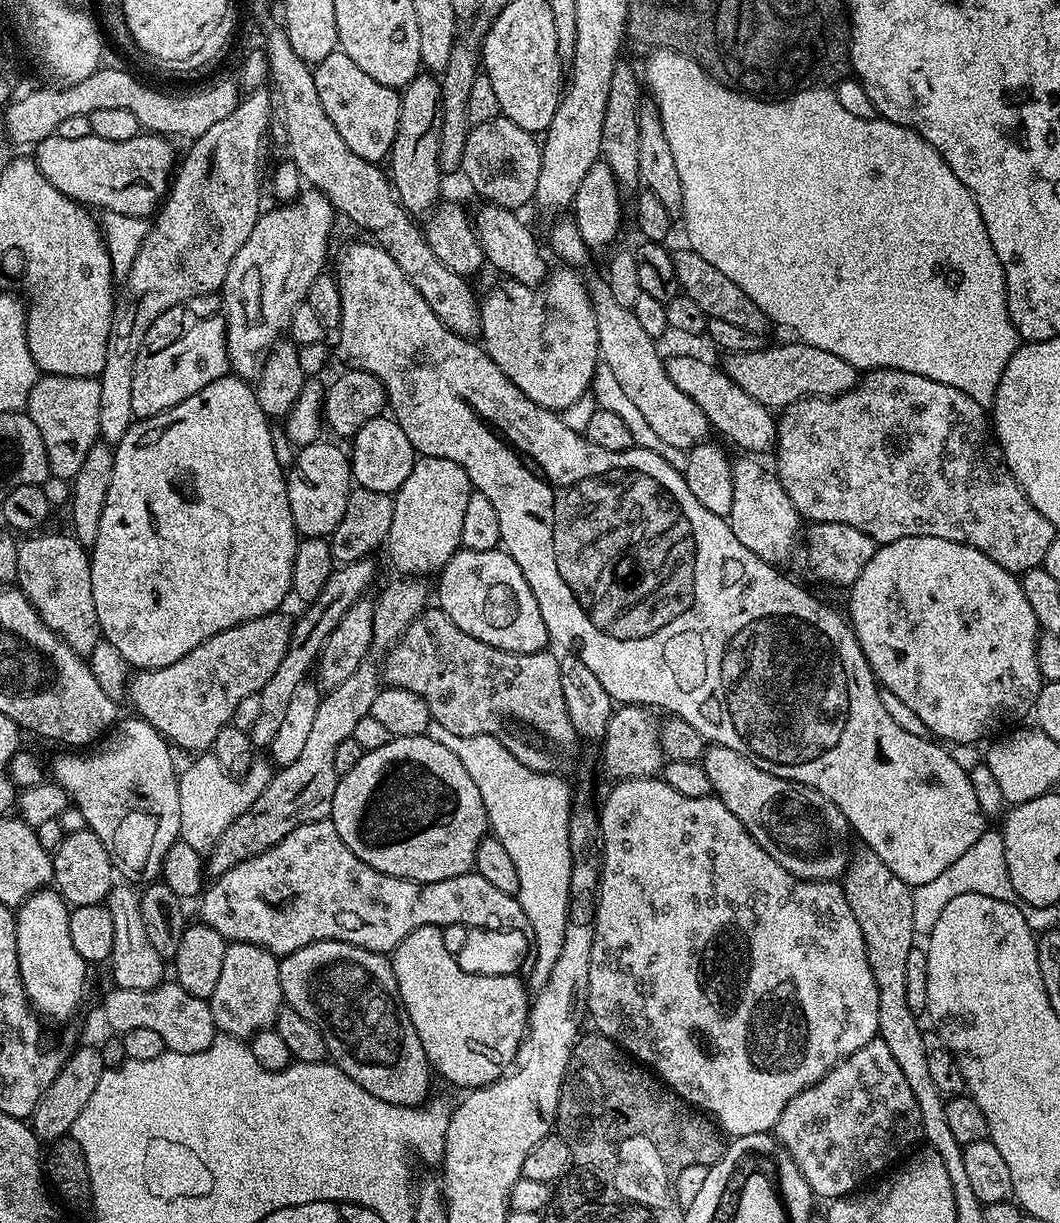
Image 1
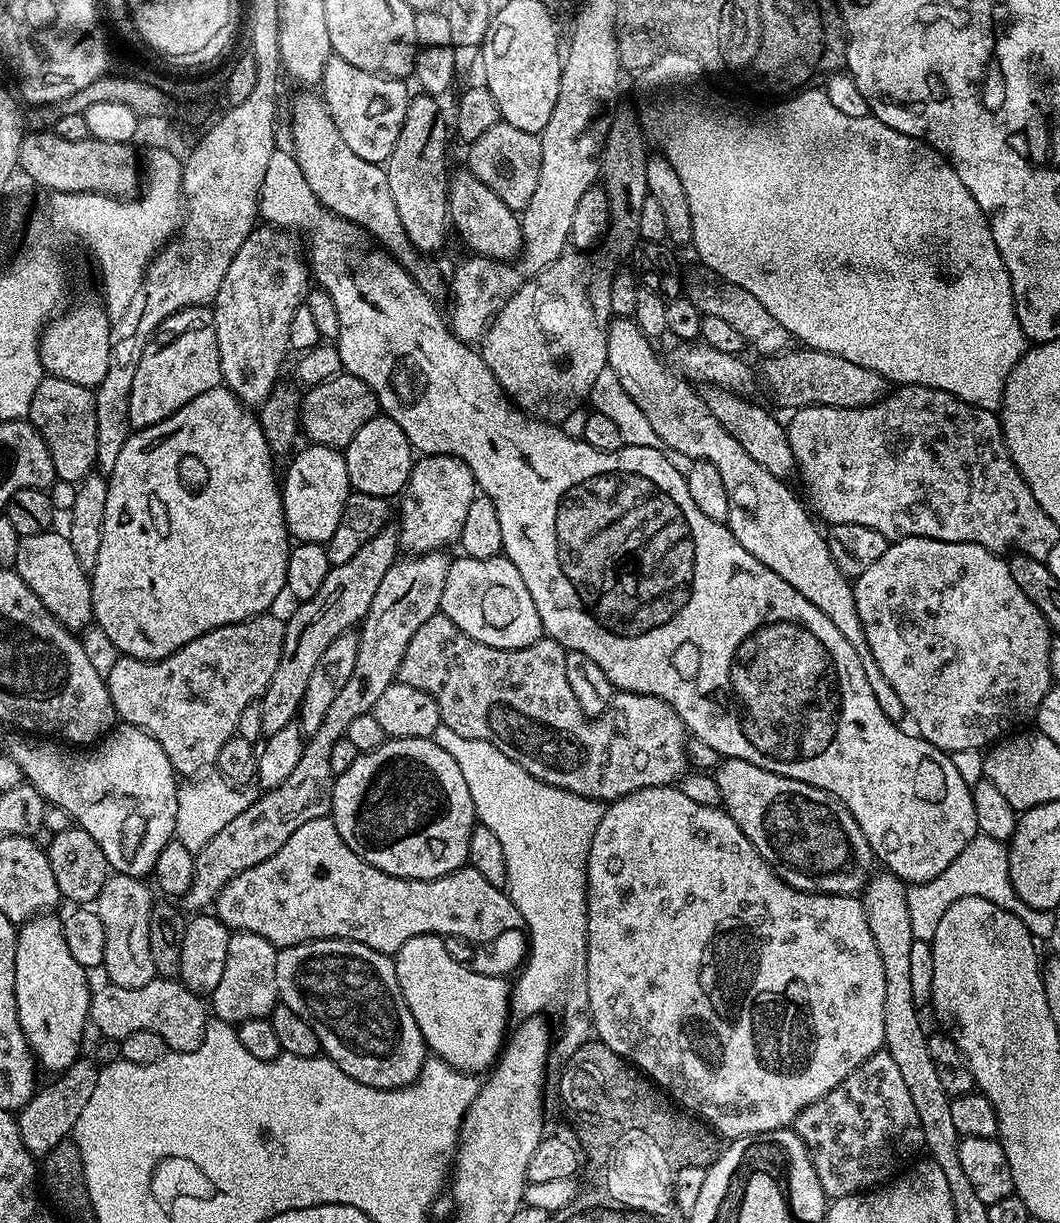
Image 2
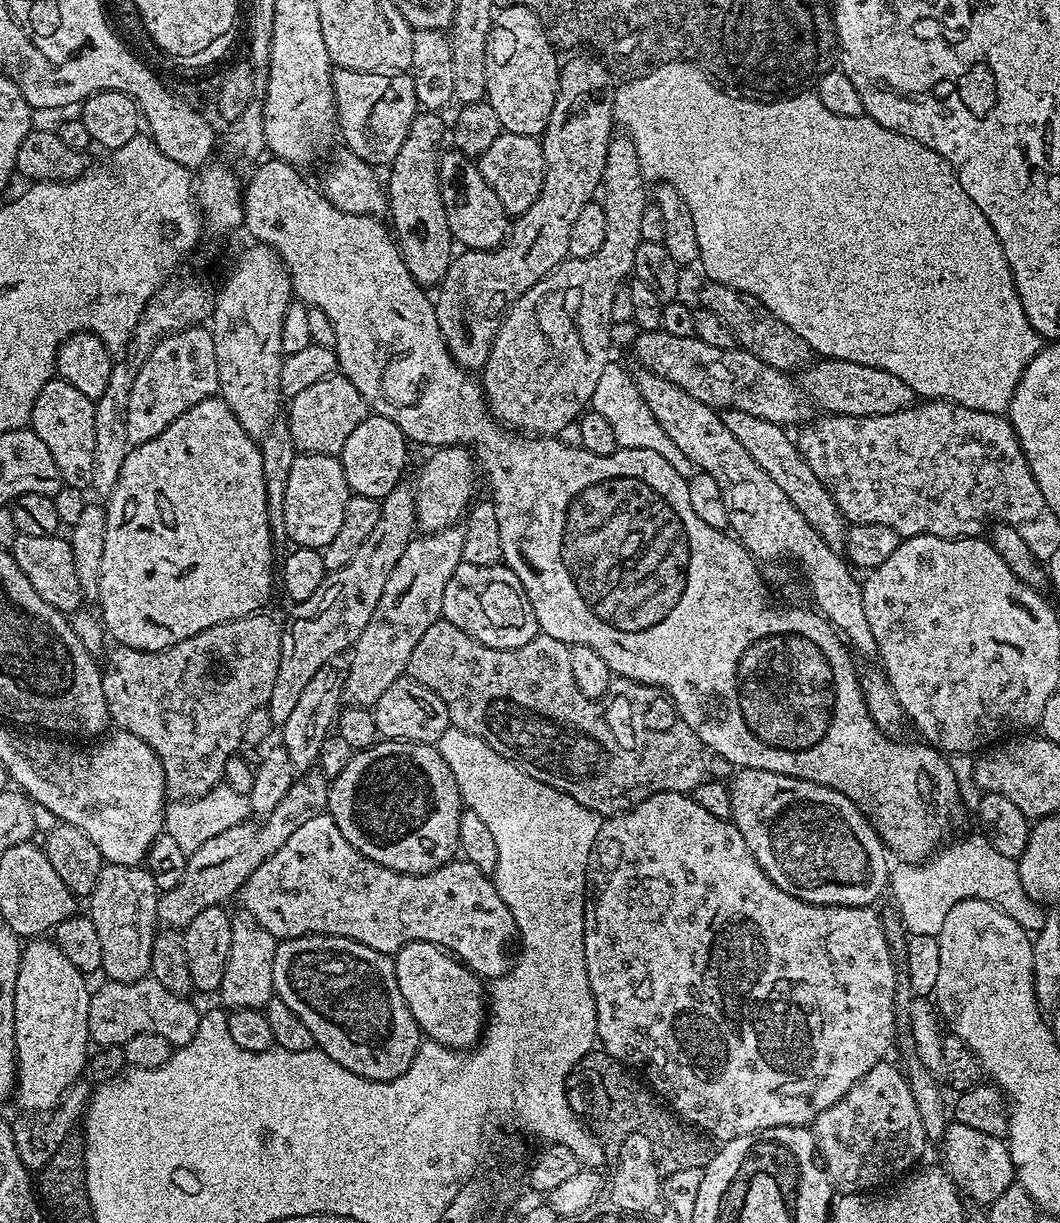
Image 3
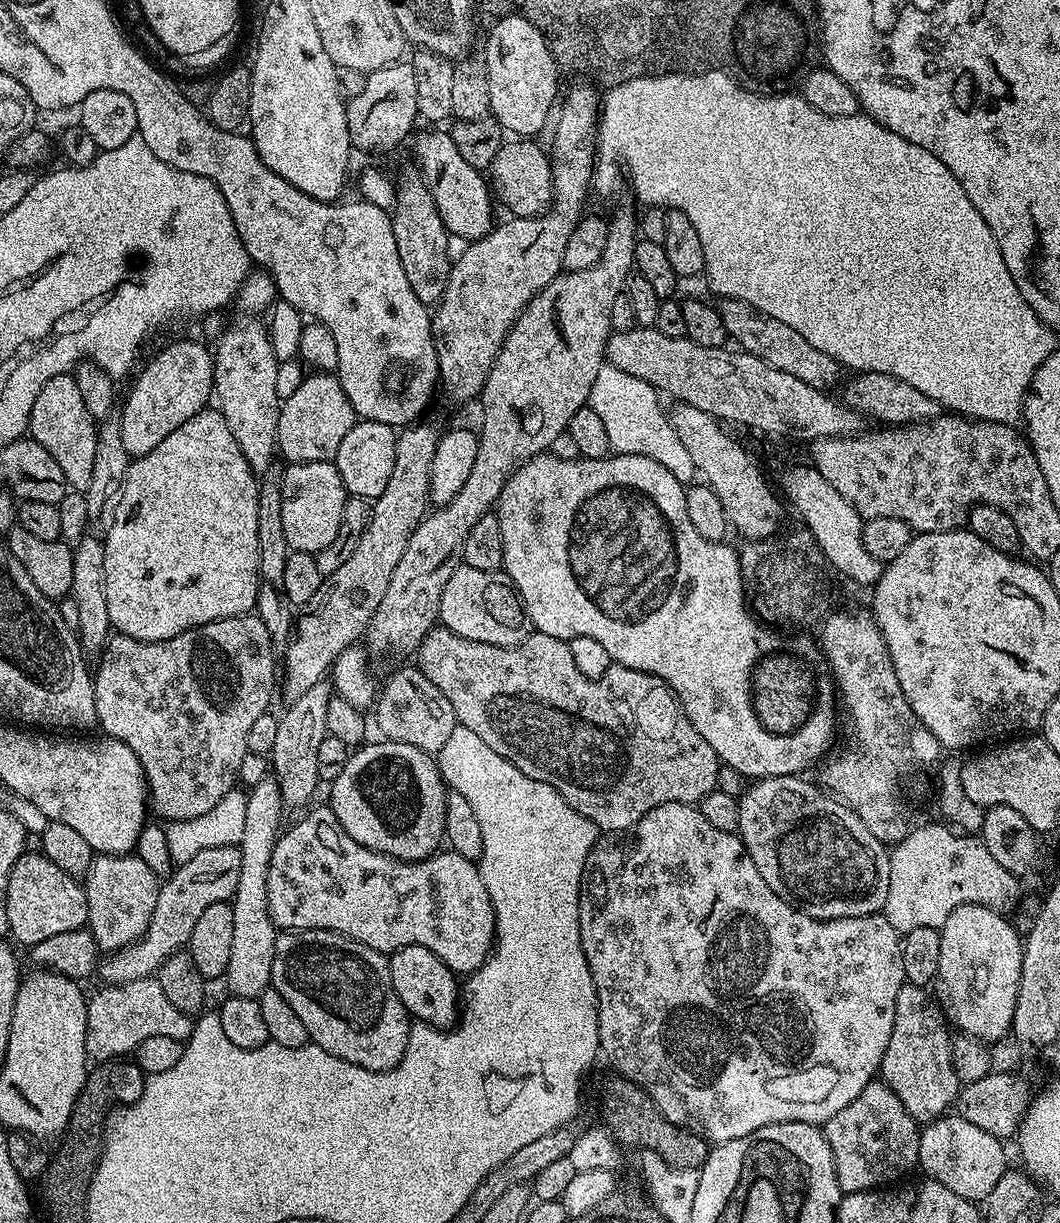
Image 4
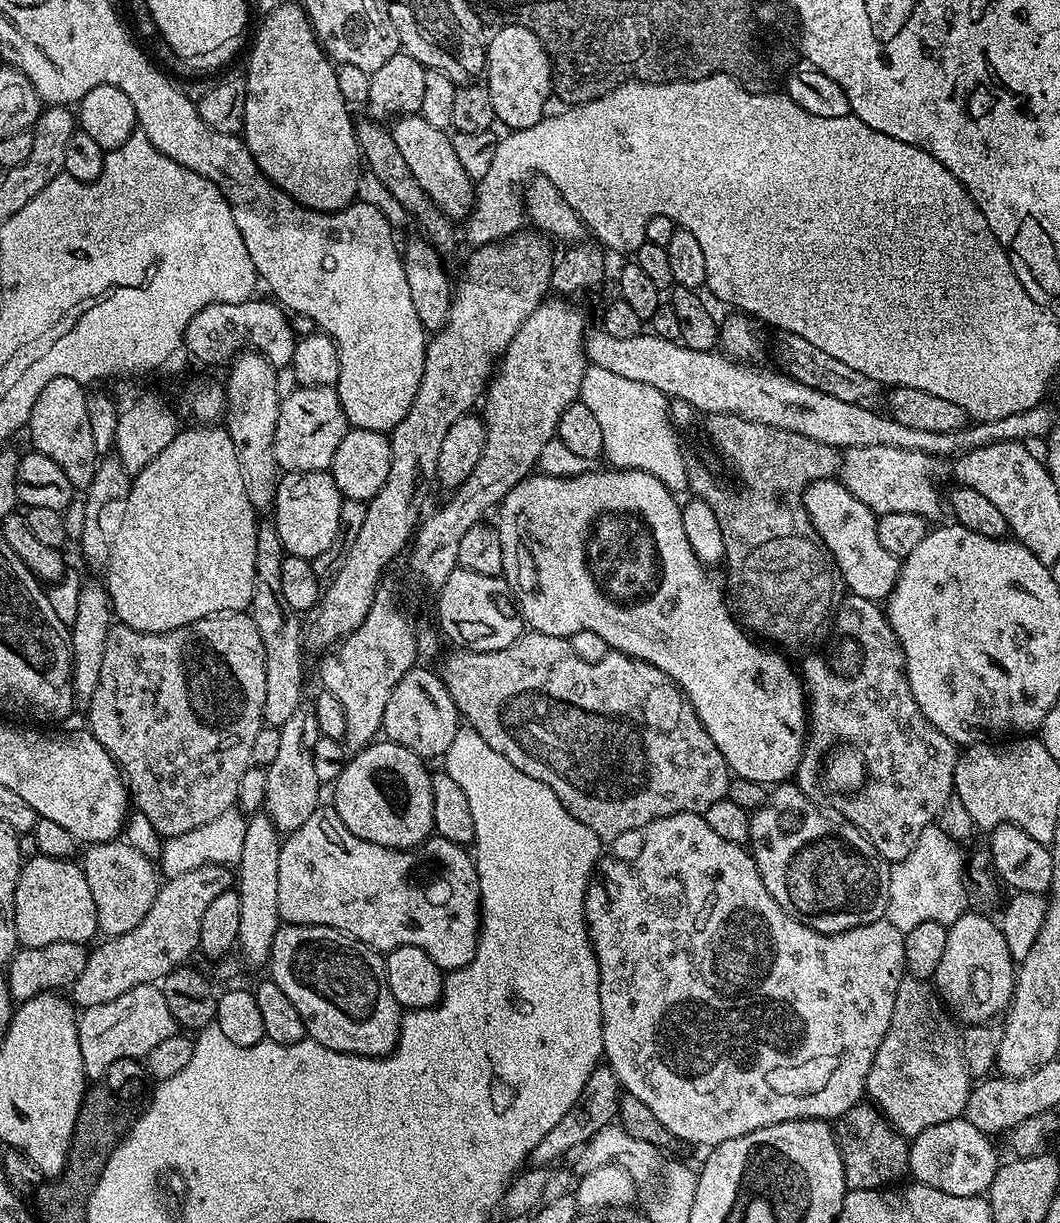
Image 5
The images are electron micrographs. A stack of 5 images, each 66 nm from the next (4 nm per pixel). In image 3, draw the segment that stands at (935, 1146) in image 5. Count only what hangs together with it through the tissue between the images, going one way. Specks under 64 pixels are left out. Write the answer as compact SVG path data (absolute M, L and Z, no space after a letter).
M949 1123L942 1141L944 1161L942 1167L948 1173L952 1183L971 1203L976 1206L987 1206L994 1203L1016 1180L1014 1162L1010 1158L1007 1143L999 1136L982 1134L970 1126Z

